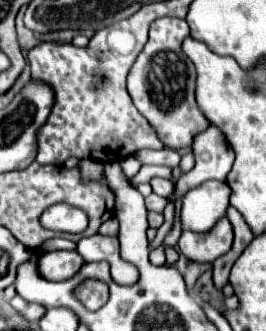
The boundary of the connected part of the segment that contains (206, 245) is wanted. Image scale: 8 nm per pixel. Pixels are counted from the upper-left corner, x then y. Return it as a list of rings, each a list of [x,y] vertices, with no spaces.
[[[223,217],[209,233],[183,231],[179,239],[179,253],[197,263],[213,263],[217,257],[225,255],[233,243],[233,229],[227,217]]]

